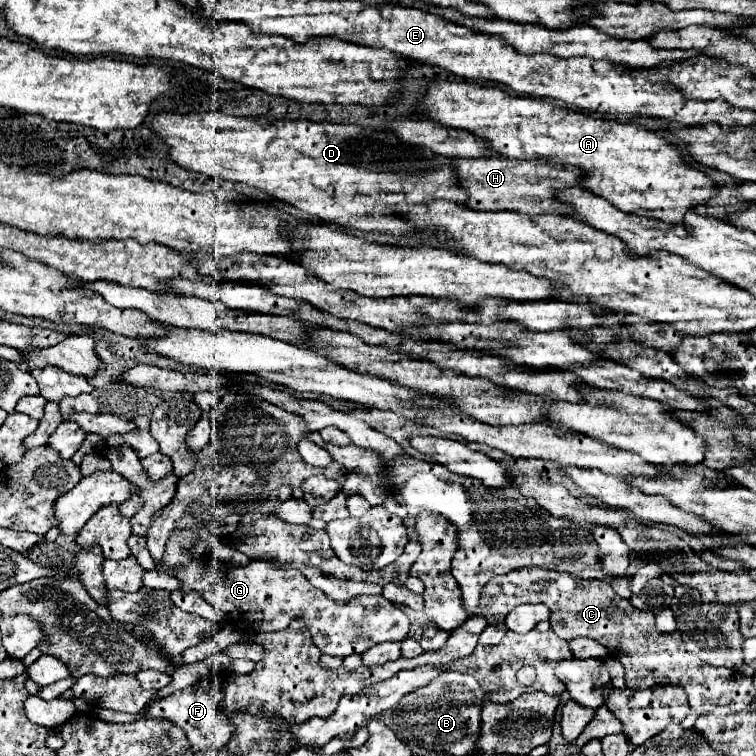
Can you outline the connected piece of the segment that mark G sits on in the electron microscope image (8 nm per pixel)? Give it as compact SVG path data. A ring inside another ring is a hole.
M174 530L164 548L162 568L164 568L164 572L168 572L180 580L182 592L194 590L194 592L202 594L204 600L208 604L212 604L216 610L220 610L220 614L224 614L224 618L230 620L232 626L240 632L250 632L250 634L276 632L276 630L284 630L284 626L288 626L288 622L292 622L292 618L304 618L314 644L320 648L322 654L330 654L330 656L350 656L352 652L362 654L364 650L368 650L380 642L402 642L408 636L410 620L396 604L386 604L382 608L374 606L372 610L356 608L356 600L380 598L380 596L358 596L348 602L338 602L338 600L328 598L322 590L314 588L300 570L282 570L282 568L274 568L274 566L270 566L266 562L258 562L258 560L252 560L248 566L236 566L236 564L230 565L230 562L222 562L222 560L214 558L212 554L196 556L194 554L196 540L198 540L198 536L192 530Z

